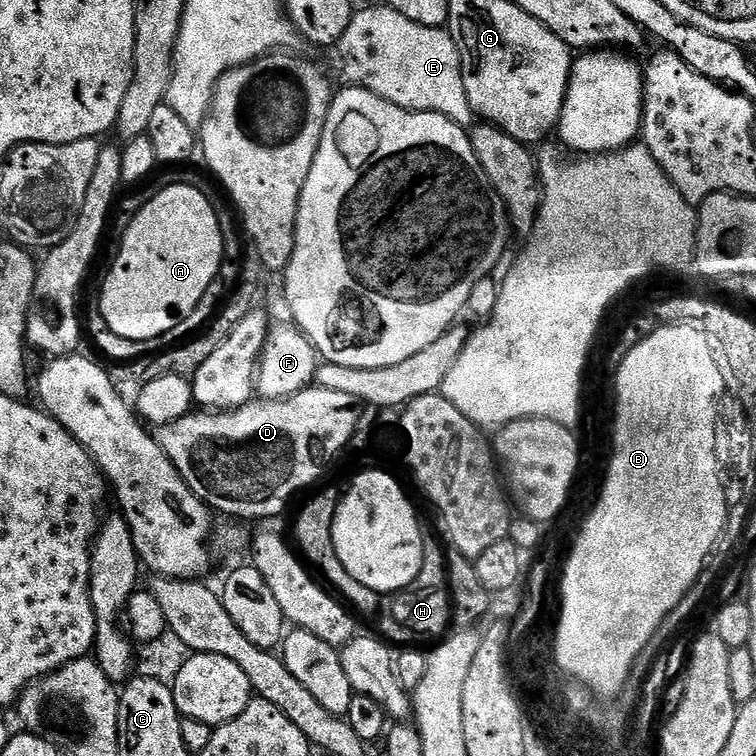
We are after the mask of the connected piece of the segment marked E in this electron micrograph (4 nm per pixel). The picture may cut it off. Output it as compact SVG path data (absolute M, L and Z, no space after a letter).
M387 6L359 9L346 26L338 51L344 63L345 85L370 90L412 112L437 112L465 130L473 127L474 117L462 82L460 51L444 28L418 26L418 22L402 18L398 10Z

